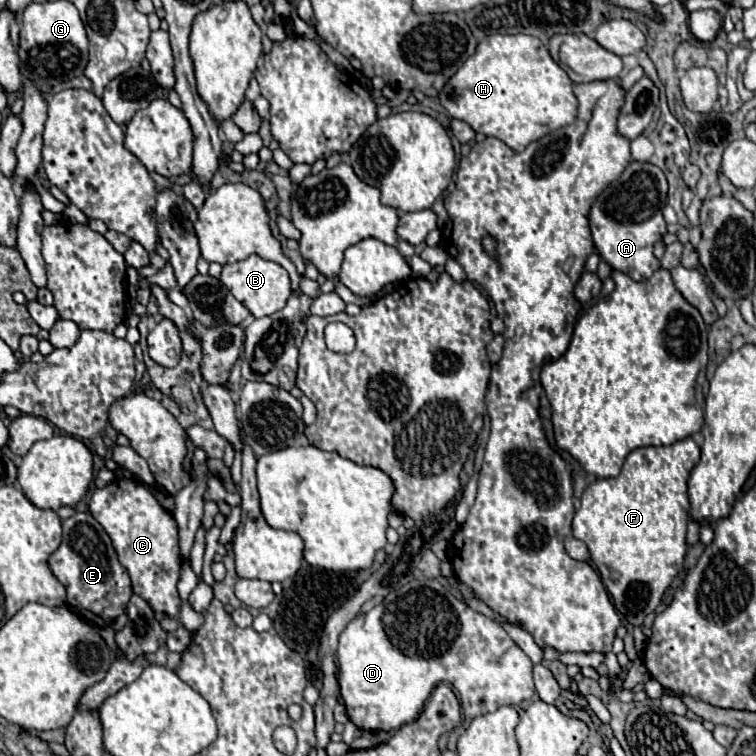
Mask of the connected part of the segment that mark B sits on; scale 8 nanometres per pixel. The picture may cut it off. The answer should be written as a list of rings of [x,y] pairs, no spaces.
[[[250,255],[248,259],[244,261],[238,261],[238,263],[228,263],[222,267],[222,275],[220,275],[220,281],[228,287],[228,291],[254,315],[254,317],[266,317],[266,315],[272,315],[276,311],[280,311],[290,293],[292,293],[292,287],[290,287],[290,277],[286,273],[286,269],[274,261],[266,261],[262,259],[260,255]]]

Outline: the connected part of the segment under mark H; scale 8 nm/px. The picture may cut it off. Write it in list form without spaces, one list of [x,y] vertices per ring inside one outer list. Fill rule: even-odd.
[[[490,35],[478,43],[478,51],[458,69],[450,83],[442,89],[440,105],[460,121],[466,121],[476,133],[498,137],[514,151],[524,151],[532,141],[570,125],[576,119],[578,99],[566,71],[554,63],[546,45],[532,35]]]

